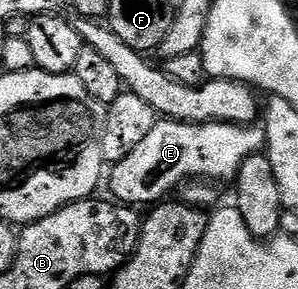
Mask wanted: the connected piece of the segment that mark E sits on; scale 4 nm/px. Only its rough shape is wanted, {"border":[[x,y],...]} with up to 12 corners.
{"border":[[161,119],[111,169],[124,206],[185,182],[235,181],[252,124]]}

